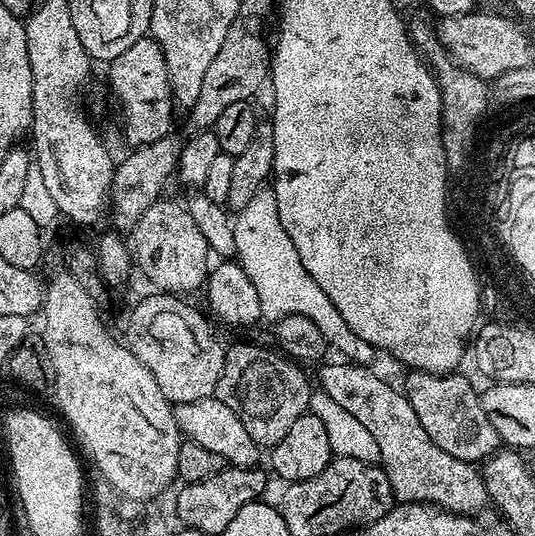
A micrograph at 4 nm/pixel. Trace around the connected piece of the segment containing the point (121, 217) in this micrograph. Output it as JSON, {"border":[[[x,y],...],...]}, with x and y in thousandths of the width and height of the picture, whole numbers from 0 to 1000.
{"border":[[[331,244],[318,246],[305,259],[290,259],[290,267],[254,272],[252,282],[241,282],[234,295],[217,302],[211,317],[211,351],[204,354],[207,397],[221,429],[247,429],[260,416],[267,394],[282,386],[303,366],[316,328],[331,323],[331,300],[338,293],[342,256]]]}

